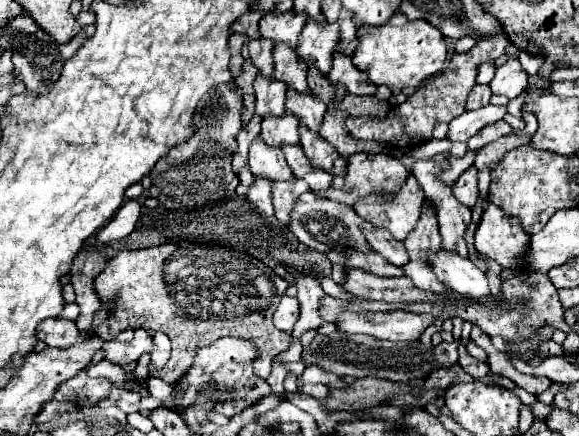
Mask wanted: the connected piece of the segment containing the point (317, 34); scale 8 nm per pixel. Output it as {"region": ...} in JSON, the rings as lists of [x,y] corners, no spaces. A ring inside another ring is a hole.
{"region":[[[308,20],[300,34],[296,52],[306,60],[307,66],[314,65],[327,76],[336,42],[338,42],[338,24],[320,26],[320,24],[314,24],[314,20]]]}

